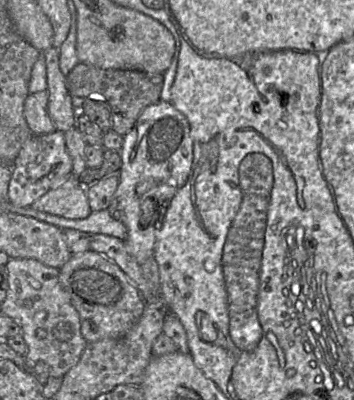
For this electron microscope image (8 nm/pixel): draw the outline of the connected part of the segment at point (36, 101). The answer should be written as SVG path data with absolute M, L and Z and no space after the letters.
M47 90L29 94L24 103L24 117L33 135L50 134L56 128L47 111Z

